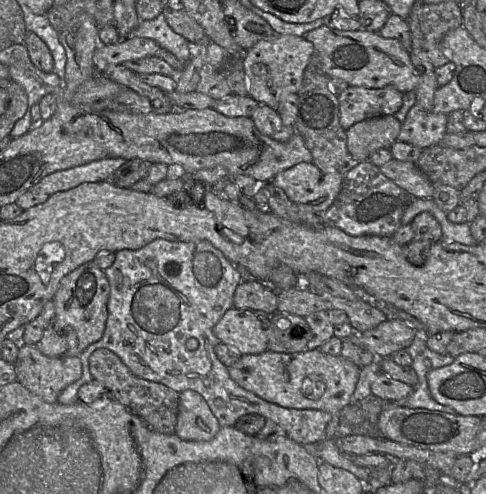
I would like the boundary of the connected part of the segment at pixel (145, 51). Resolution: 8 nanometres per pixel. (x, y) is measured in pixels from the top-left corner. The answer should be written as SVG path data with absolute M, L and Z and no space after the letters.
M127 37L116 44L98 44L93 53L93 65L102 73L108 65L120 65L130 60L153 57L160 46L148 38Z

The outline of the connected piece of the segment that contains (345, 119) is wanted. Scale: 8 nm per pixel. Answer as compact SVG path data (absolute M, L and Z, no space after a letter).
M349 86L338 95L339 120L343 129L363 120L394 115L403 104L403 93L394 87Z

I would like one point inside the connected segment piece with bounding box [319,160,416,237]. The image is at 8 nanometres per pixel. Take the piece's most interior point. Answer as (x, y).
(369, 204)

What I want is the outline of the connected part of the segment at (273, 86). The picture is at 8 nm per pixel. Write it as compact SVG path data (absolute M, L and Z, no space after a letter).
M276 35L261 40L243 53L243 66L250 97L277 111L279 103L289 94L297 94L303 80L305 68L314 54L314 45L303 36Z

